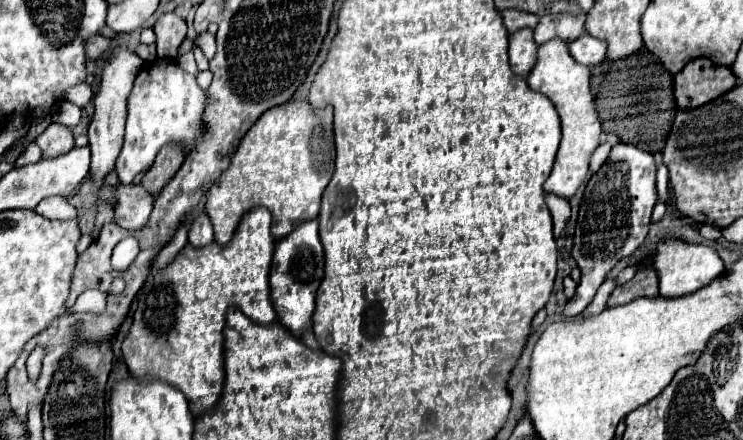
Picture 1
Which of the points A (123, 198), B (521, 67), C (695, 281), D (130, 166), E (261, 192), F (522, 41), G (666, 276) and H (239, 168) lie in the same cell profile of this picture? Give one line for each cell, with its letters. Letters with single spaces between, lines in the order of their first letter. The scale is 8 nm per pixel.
A
B F
C G
D
E H

